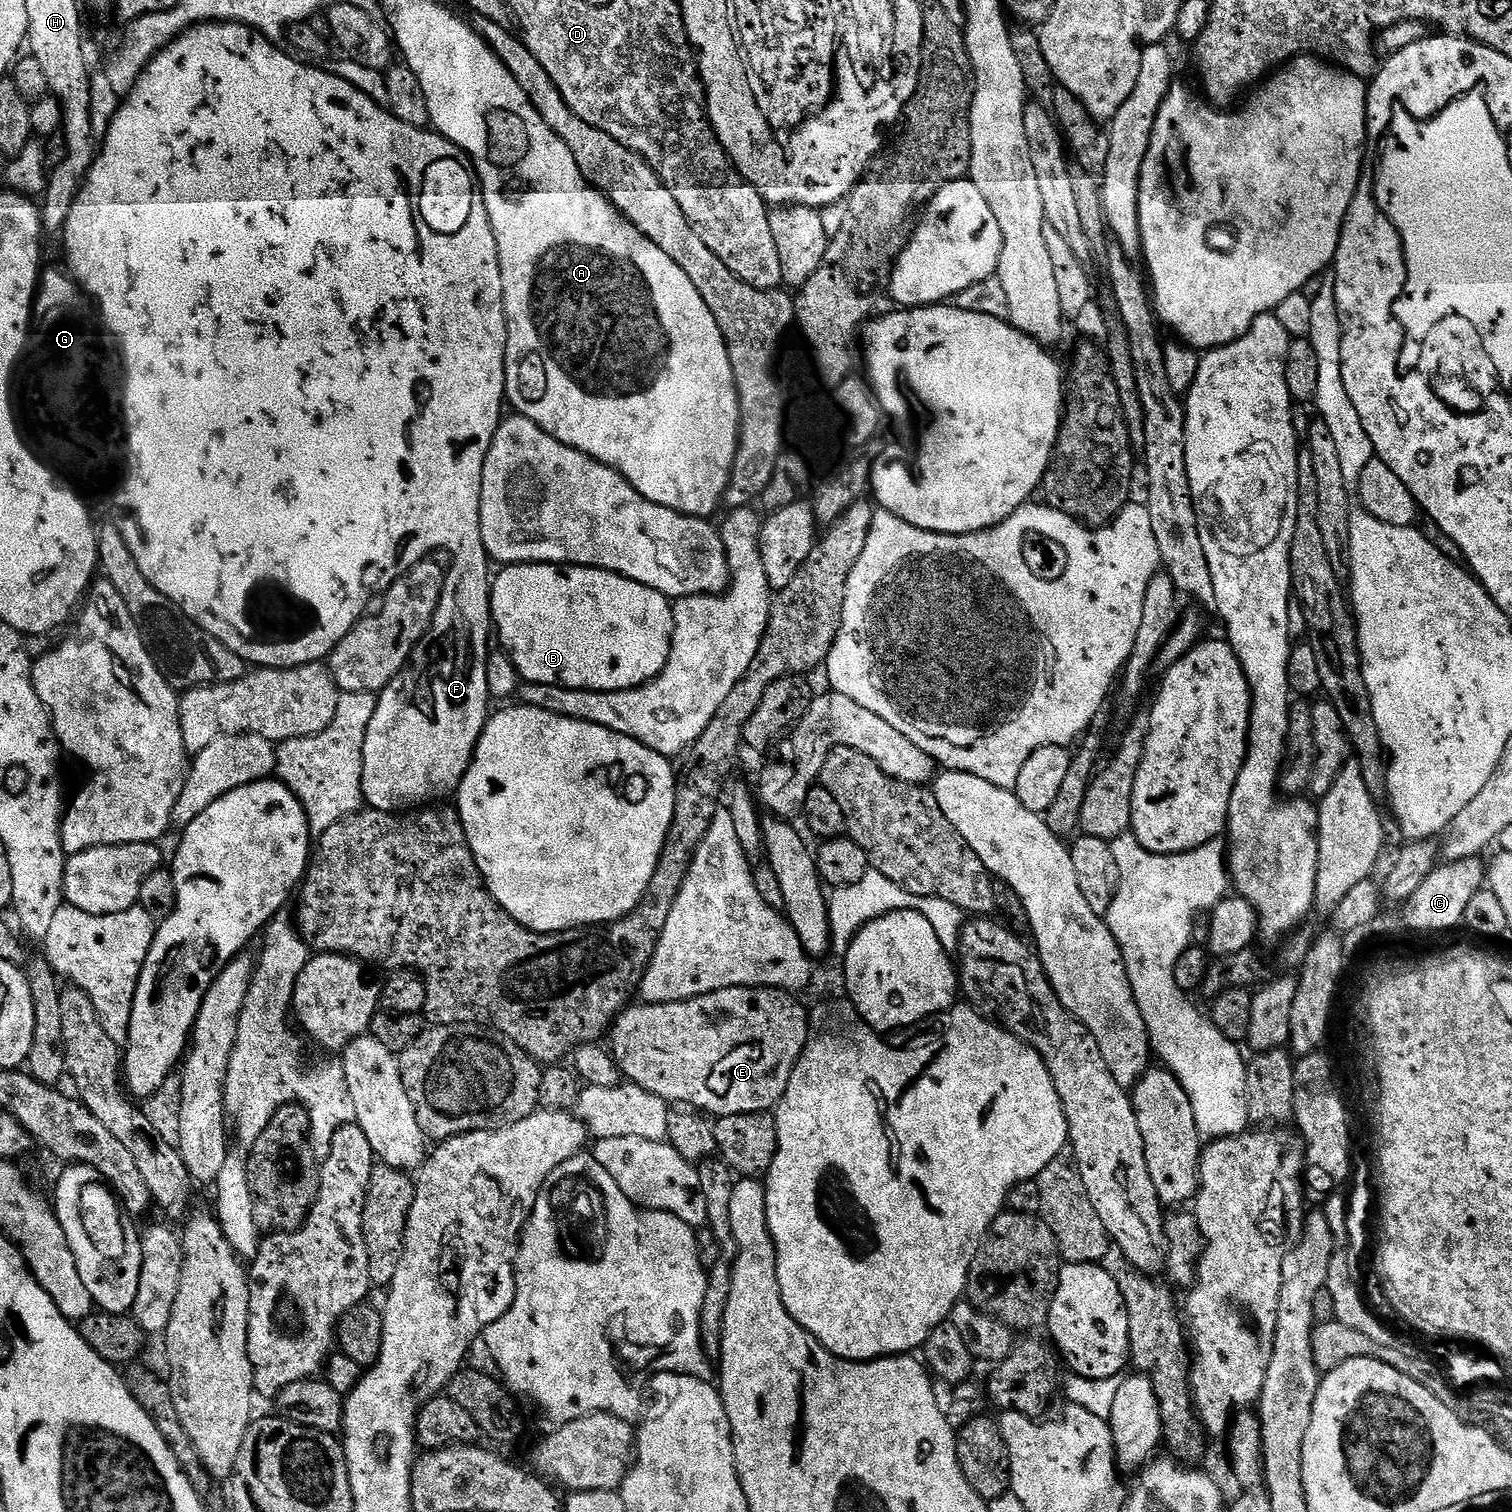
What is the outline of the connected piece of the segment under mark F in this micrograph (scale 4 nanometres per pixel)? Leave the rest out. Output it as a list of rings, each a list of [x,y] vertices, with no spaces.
[[[205,22],[205,23],[203,23],[203,24],[194,24],[194,25],[192,25],[192,27],[190,27],[190,28],[186,28],[186,29],[184,29],[184,31],[183,31],[183,32],[181,32],[181,33],[180,33],[180,35],[179,35],[179,36],[177,36],[177,37],[176,37],[176,39],[174,39],[174,40],[171,40],[171,41],[170,41],[170,42],[169,42],[169,43],[168,43],[168,44],[167,44],[167,46],[165,46],[165,48],[162,48],[162,49],[160,49],[160,51],[159,51],[159,52],[157,52],[157,53],[156,53],[156,55],[155,55],[155,56],[153,56],[153,57],[152,57],[152,59],[151,59],[151,60],[149,60],[149,62],[148,62],[148,64],[147,64],[147,65],[146,65],[146,67],[145,67],[145,68],[144,68],[144,69],[142,69],[142,71],[141,71],[141,72],[140,72],[140,76],[139,76],[139,77],[138,77],[138,79],[137,79],[137,80],[136,80],[136,83],[135,83],[135,84],[133,84],[133,86],[132,86],[132,88],[131,88],[131,90],[130,90],[130,91],[129,91],[129,92],[128,92],[128,95],[127,95],[127,96],[125,96],[125,97],[123,97],[123,100],[122,100],[122,103],[121,103],[121,104],[120,104],[120,105],[119,105],[119,108],[118,108],[118,110],[117,110],[117,112],[116,112],[116,113],[115,113],[115,114],[114,114],[114,116],[113,116],[113,120],[112,120],[112,121],[111,121],[111,122],[110,122],[110,123],[109,123],[109,124],[107,124],[107,125],[106,125],[106,131],[105,131],[105,132],[108,132],[108,133],[106,133],[106,134],[105,134],[105,136],[104,136],[104,145],[103,145],[103,144],[102,144],[102,143],[101,143],[101,144],[100,144],[100,145],[99,145],[99,148],[98,148],[98,151],[97,151],[97,153],[96,153],[96,155],[95,155],[95,159],[94,159],[94,160],[93,160],[93,162],[92,162],[92,164],[91,164],[91,165],[90,165],[90,166],[89,166],[89,167],[88,167],[88,174],[87,174],[87,176],[85,176],[85,178],[84,178],[84,183],[83,183],[83,184],[81,184],[81,186],[80,186],[80,191],[79,191],[79,192],[77,192],[77,193],[76,193],[76,197],[75,197],[75,198],[74,198],[74,202],[73,202],[73,203],[72,203],[72,205],[71,205],[71,206],[70,206],[70,214],[69,214],[69,215],[68,215],[68,217],[67,217],[67,218],[66,218],[66,222],[65,222],[65,223],[64,223],[64,227],[63,227],[63,228],[64,228],[64,229],[66,229],[66,230],[67,230],[67,232],[68,232],[68,252],[69,252],[69,256],[70,256],[70,257],[71,257],[71,262],[72,262],[72,268],[75,268],[75,271],[76,271],[76,275],[78,275],[78,276],[80,276],[80,280],[83,280],[83,282],[84,282],[84,284],[87,284],[87,286],[88,286],[88,288],[90,288],[90,289],[91,289],[91,290],[92,290],[92,292],[95,292],[95,293],[96,293],[96,296],[98,296],[98,297],[99,297],[99,298],[100,298],[100,302],[101,302],[101,304],[102,304],[102,305],[104,305],[104,313],[105,313],[105,316],[107,316],[107,317],[108,317],[108,324],[111,324],[111,328],[113,328],[113,329],[115,329],[115,332],[116,332],[116,336],[119,336],[119,337],[120,337],[120,340],[121,340],[121,341],[123,341],[123,346],[124,346],[124,356],[125,356],[125,357],[127,357],[127,377],[128,377],[128,424],[132,424],[132,477],[131,477],[131,478],[129,478],[129,479],[123,479],[123,482],[122,482],[122,492],[123,492],[123,488],[124,488],[124,496],[125,496],[125,498],[126,498],[126,499],[128,499],[128,508],[129,508],[129,510],[130,510],[130,511],[132,511],[132,512],[133,512],[133,514],[134,514],[134,515],[136,515],[136,524],[137,524],[137,526],[138,526],[138,527],[140,527],[140,532],[141,532],[141,534],[142,534],[142,535],[144,535],[144,540],[132,540],[132,539],[129,539],[129,540],[128,540],[128,541],[127,541],[127,546],[128,546],[128,553],[129,553],[129,554],[131,554],[131,556],[132,556],[132,557],[133,557],[133,558],[134,558],[134,562],[135,562],[135,563],[136,563],[136,565],[137,565],[137,566],[138,566],[138,570],[139,570],[139,571],[140,571],[140,572],[141,572],[141,573],[142,573],[142,574],[143,574],[143,575],[144,575],[144,577],[145,577],[145,578],[146,578],[146,582],[150,582],[150,586],[154,586],[154,590],[158,590],[158,594],[162,594],[162,595],[163,595],[163,596],[165,596],[165,598],[166,598],[166,599],[168,599],[168,600],[169,600],[169,601],[170,601],[170,602],[171,602],[171,603],[172,603],[172,605],[173,605],[173,606],[174,606],[174,607],[175,607],[175,608],[176,608],[176,610],[177,610],[177,612],[179,612],[179,613],[180,613],[180,615],[181,615],[181,616],[183,616],[183,617],[184,617],[184,619],[185,619],[185,620],[190,620],[190,621],[192,621],[192,623],[194,623],[194,624],[196,624],[196,625],[198,625],[198,627],[199,627],[199,628],[200,628],[200,629],[202,629],[202,630],[203,630],[203,631],[204,631],[204,632],[205,632],[205,634],[207,634],[207,635],[208,635],[208,637],[210,637],[210,638],[211,638],[211,639],[214,639],[214,640],[217,640],[217,642],[218,642],[218,643],[219,643],[219,644],[221,644],[221,645],[222,645],[222,646],[226,646],[226,647],[227,647],[227,648],[229,648],[229,649],[230,649],[230,651],[232,651],[232,652],[233,652],[233,653],[234,653],[234,654],[238,654],[238,658],[242,658],[242,659],[243,659],[243,660],[244,660],[244,662],[245,662],[245,665],[248,665],[248,666],[255,666],[255,667],[256,667],[256,668],[300,668],[300,667],[301,667],[301,666],[302,666],[302,665],[304,665],[304,664],[319,664],[319,663],[321,663],[321,661],[323,661],[323,660],[324,660],[324,659],[325,659],[325,658],[327,658],[327,657],[328,657],[328,655],[330,655],[330,653],[331,653],[331,652],[332,652],[332,651],[334,651],[334,650],[335,650],[335,648],[336,648],[336,647],[337,647],[337,646],[338,646],[338,642],[342,642],[342,638],[346,638],[346,634],[347,634],[347,633],[348,633],[348,632],[349,632],[349,631],[350,631],[350,629],[352,629],[352,628],[353,628],[353,626],[354,626],[354,625],[355,625],[355,624],[357,624],[357,622],[359,622],[359,620],[361,620],[361,619],[362,619],[362,617],[363,617],[363,616],[364,616],[364,612],[363,612],[363,607],[364,607],[364,606],[366,606],[366,602],[367,602],[367,600],[368,600],[368,599],[369,599],[369,598],[371,598],[371,596],[372,596],[372,595],[374,595],[374,594],[376,594],[376,593],[383,593],[383,592],[384,592],[384,591],[385,591],[385,590],[386,590],[386,589],[388,589],[388,588],[389,588],[389,587],[390,587],[390,585],[391,585],[391,584],[393,584],[393,582],[395,582],[395,581],[396,581],[396,579],[397,579],[397,578],[399,578],[399,576],[400,576],[400,575],[402,575],[402,573],[403,573],[403,572],[408,572],[408,571],[409,571],[409,570],[411,570],[411,568],[412,568],[412,567],[413,567],[413,566],[414,566],[414,565],[415,565],[415,564],[419,564],[419,563],[420,563],[420,561],[421,561],[421,560],[423,560],[423,559],[425,559],[425,557],[427,557],[427,555],[428,555],[428,552],[430,552],[430,551],[432,551],[432,550],[438,550],[438,549],[439,549],[439,548],[441,548],[441,549],[442,549],[442,550],[446,550],[446,551],[448,551],[448,552],[449,552],[449,553],[450,553],[450,555],[452,555],[452,564],[451,564],[451,567],[450,567],[450,568],[449,568],[449,570],[447,570],[447,572],[446,572],[446,575],[445,575],[445,577],[444,577],[444,585],[443,585],[443,586],[442,586],[442,594],[441,594],[441,595],[440,595],[440,597],[439,597],[439,598],[438,598],[438,606],[437,606],[437,607],[436,607],[436,613],[435,613],[435,614],[434,614],[434,618],[433,618],[433,619],[432,619],[432,621],[431,621],[431,622],[430,622],[430,626],[429,626],[429,627],[428,627],[428,633],[426,633],[426,634],[425,634],[425,636],[423,636],[423,637],[422,637],[422,639],[421,639],[421,640],[419,640],[419,642],[417,642],[417,644],[416,644],[416,649],[414,649],[414,651],[413,651],[413,652],[412,652],[412,656],[411,656],[411,657],[410,657],[410,659],[409,659],[409,660],[408,660],[408,663],[407,663],[407,664],[405,664],[405,665],[404,665],[404,669],[403,669],[403,670],[401,670],[401,672],[399,672],[399,674],[398,674],[398,675],[397,675],[397,676],[395,676],[395,677],[394,677],[394,679],[392,679],[392,680],[391,680],[391,682],[390,682],[390,683],[389,683],[389,684],[388,684],[388,685],[386,685],[386,686],[385,686],[385,688],[383,688],[383,689],[382,689],[382,691],[380,691],[380,693],[378,693],[378,695],[377,695],[377,697],[376,697],[376,709],[375,709],[375,710],[374,710],[374,714],[373,714],[373,715],[372,715],[372,717],[371,717],[371,718],[370,718],[370,722],[369,722],[369,725],[368,725],[368,726],[366,726],[366,732],[365,732],[365,738],[364,738],[364,769],[363,769],[363,770],[362,770],[362,780],[361,780],[361,786],[360,786],[360,790],[361,790],[361,792],[362,792],[362,794],[363,794],[363,795],[364,795],[364,803],[365,803],[365,805],[367,805],[367,807],[368,807],[368,808],[369,808],[369,809],[372,809],[372,810],[375,810],[375,811],[378,811],[378,812],[391,812],[391,813],[393,813],[393,814],[400,814],[400,813],[403,813],[403,812],[404,812],[404,811],[405,811],[405,810],[416,810],[416,809],[419,809],[419,808],[420,808],[420,807],[421,807],[421,806],[428,806],[428,805],[431,805],[431,804],[428,804],[428,803],[430,803],[430,802],[431,802],[431,800],[444,800],[444,799],[446,799],[446,798],[447,798],[447,796],[448,796],[448,795],[449,795],[449,796],[448,796],[448,799],[449,799],[449,797],[451,797],[451,796],[452,796],[452,795],[453,795],[453,793],[455,793],[455,792],[456,792],[456,791],[457,791],[457,789],[459,789],[459,786],[460,786],[460,783],[461,783],[461,782],[462,782],[462,778],[463,778],[463,777],[464,777],[464,775],[465,775],[465,774],[466,774],[466,770],[467,770],[467,769],[468,769],[468,767],[469,767],[469,766],[470,766],[470,762],[471,762],[471,761],[472,761],[472,756],[473,756],[473,755],[474,755],[474,753],[475,753],[475,752],[476,752],[476,743],[477,743],[477,742],[478,742],[478,738],[479,738],[479,737],[480,737],[480,735],[481,735],[481,734],[482,734],[482,730],[483,730],[483,729],[484,729],[484,724],[485,724],[485,722],[486,722],[486,721],[487,721],[487,720],[488,720],[488,717],[489,717],[489,715],[490,715],[490,707],[489,707],[489,708],[488,708],[488,704],[489,704],[489,705],[490,705],[490,700],[489,700],[489,697],[488,697],[488,687],[487,687],[487,686],[486,686],[486,666],[487,666],[487,665],[488,665],[488,661],[487,661],[487,659],[485,659],[485,657],[484,657],[484,656],[483,656],[483,655],[482,655],[482,656],[481,656],[481,657],[480,657],[480,656],[475,656],[475,654],[474,654],[474,653],[472,653],[472,610],[477,610],[477,612],[478,612],[478,613],[480,613],[480,614],[482,614],[482,613],[484,613],[484,615],[485,615],[485,614],[486,614],[486,613],[487,613],[487,612],[488,612],[488,611],[489,611],[489,608],[490,608],[490,572],[489,572],[489,576],[488,576],[488,564],[489,564],[489,565],[490,565],[490,557],[489,557],[489,555],[488,555],[488,552],[487,552],[487,551],[486,551],[486,549],[485,549],[485,548],[484,548],[484,543],[483,543],[483,542],[482,542],[482,530],[481,530],[481,529],[480,529],[480,479],[481,479],[481,478],[482,478],[482,466],[483,466],[483,465],[484,465],[484,459],[485,459],[485,458],[486,458],[486,454],[487,454],[487,453],[488,453],[488,451],[489,451],[489,450],[490,450],[490,442],[494,442],[494,434],[495,434],[495,433],[496,433],[496,431],[497,431],[497,430],[498,430],[498,426],[499,426],[499,425],[500,425],[500,421],[501,421],[501,419],[502,419],[502,413],[500,413],[500,407],[502,407],[502,406],[503,406],[503,407],[505,407],[505,404],[506,404],[506,397],[505,397],[505,395],[504,395],[504,348],[505,348],[505,346],[507,346],[507,344],[508,344],[508,333],[507,333],[507,331],[506,331],[506,325],[505,325],[505,323],[504,323],[504,295],[503,295],[503,294],[502,294],[502,274],[501,274],[501,273],[500,273],[500,263],[499,263],[499,262],[498,262],[498,246],[497,246],[497,245],[496,245],[496,239],[495,239],[495,238],[494,238],[494,230],[493,230],[493,229],[492,229],[492,227],[491,227],[491,226],[490,226],[490,222],[489,222],[489,221],[488,221],[488,215],[487,215],[487,214],[486,214],[486,206],[485,206],[485,205],[484,205],[484,197],[483,197],[483,196],[481,196],[481,195],[480,195],[480,193],[479,193],[479,191],[478,191],[478,184],[477,184],[477,181],[476,181],[476,180],[475,180],[475,179],[474,179],[474,173],[473,173],[473,171],[472,171],[472,169],[471,169],[471,167],[470,167],[470,164],[469,164],[469,161],[468,161],[468,160],[467,160],[467,159],[466,159],[466,157],[465,157],[465,155],[464,155],[464,153],[463,153],[463,152],[461,152],[461,151],[460,151],[460,148],[459,148],[459,147],[458,147],[458,145],[456,145],[456,144],[452,144],[452,143],[450,143],[450,142],[449,142],[449,141],[448,141],[448,140],[447,140],[447,138],[445,138],[445,137],[444,137],[444,136],[442,136],[442,135],[440,135],[440,133],[439,133],[439,132],[437,132],[437,131],[435,131],[435,130],[429,130],[429,129],[428,129],[428,128],[415,128],[415,127],[414,127],[414,126],[410,126],[410,125],[409,125],[409,124],[407,124],[407,123],[406,123],[406,122],[398,122],[398,118],[394,118],[394,117],[393,117],[393,116],[392,116],[392,113],[391,113],[391,112],[389,112],[389,111],[388,111],[388,109],[387,109],[387,107],[384,107],[384,106],[381,106],[381,105],[379,105],[379,104],[377,104],[377,103],[376,103],[376,102],[375,102],[375,101],[373,101],[373,100],[371,100],[371,98],[370,98],[370,97],[368,97],[368,96],[367,96],[367,95],[366,95],[366,94],[364,94],[364,93],[363,93],[363,92],[362,92],[362,90],[358,90],[358,89],[356,89],[356,88],[355,88],[355,87],[354,87],[354,86],[352,86],[352,85],[351,85],[351,84],[350,84],[350,82],[348,82],[348,81],[344,81],[344,80],[343,80],[343,78],[342,78],[342,77],[338,77],[338,76],[336,76],[336,75],[335,75],[335,74],[334,74],[334,73],[332,73],[332,72],[331,72],[331,70],[329,70],[329,69],[328,69],[328,68],[327,68],[327,67],[324,67],[324,66],[317,66],[317,65],[316,65],[316,64],[315,64],[315,63],[312,63],[312,62],[305,62],[305,61],[304,61],[304,60],[303,60],[303,59],[300,59],[300,58],[297,58],[297,57],[296,57],[296,56],[295,56],[295,55],[292,55],[292,54],[289,54],[289,53],[288,53],[288,52],[287,52],[287,51],[285,51],[285,52],[286,52],[286,53],[284,53],[284,52],[283,52],[283,50],[282,50],[282,49],[280,49],[280,48],[276,48],[276,47],[280,47],[280,46],[277,46],[277,45],[276,45],[276,44],[275,44],[275,43],[273,43],[273,41],[271,41],[271,40],[269,40],[269,39],[268,39],[268,37],[267,37],[267,36],[265,36],[265,35],[263,35],[263,34],[261,34],[261,33],[259,33],[259,32],[257,32],[257,31],[256,31],[256,29],[255,29],[255,28],[250,28],[250,27],[248,27],[248,25],[247,25],[247,24],[234,24],[234,23],[231,23],[231,22]]]

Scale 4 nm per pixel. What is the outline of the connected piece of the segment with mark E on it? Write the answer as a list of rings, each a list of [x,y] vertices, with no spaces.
[[[727,988],[726,990],[714,990],[710,994],[695,996],[692,1000],[679,1000],[669,1004],[636,1002],[617,1015],[610,1029],[610,1037],[612,1036],[610,1055],[619,1068],[621,1077],[627,1083],[634,1084],[636,1087],[649,1092],[669,1106],[701,1108],[701,1110],[696,1110],[701,1113],[709,1112],[712,1118],[733,1116],[734,1114],[754,1114],[755,1112],[768,1114],[775,1109],[784,1096],[786,1086],[790,1082],[790,1074],[794,1070],[798,1058],[804,1052],[804,1047],[808,1041],[808,1012],[796,1000],[799,999],[793,998],[787,992],[781,992],[779,988]]]

